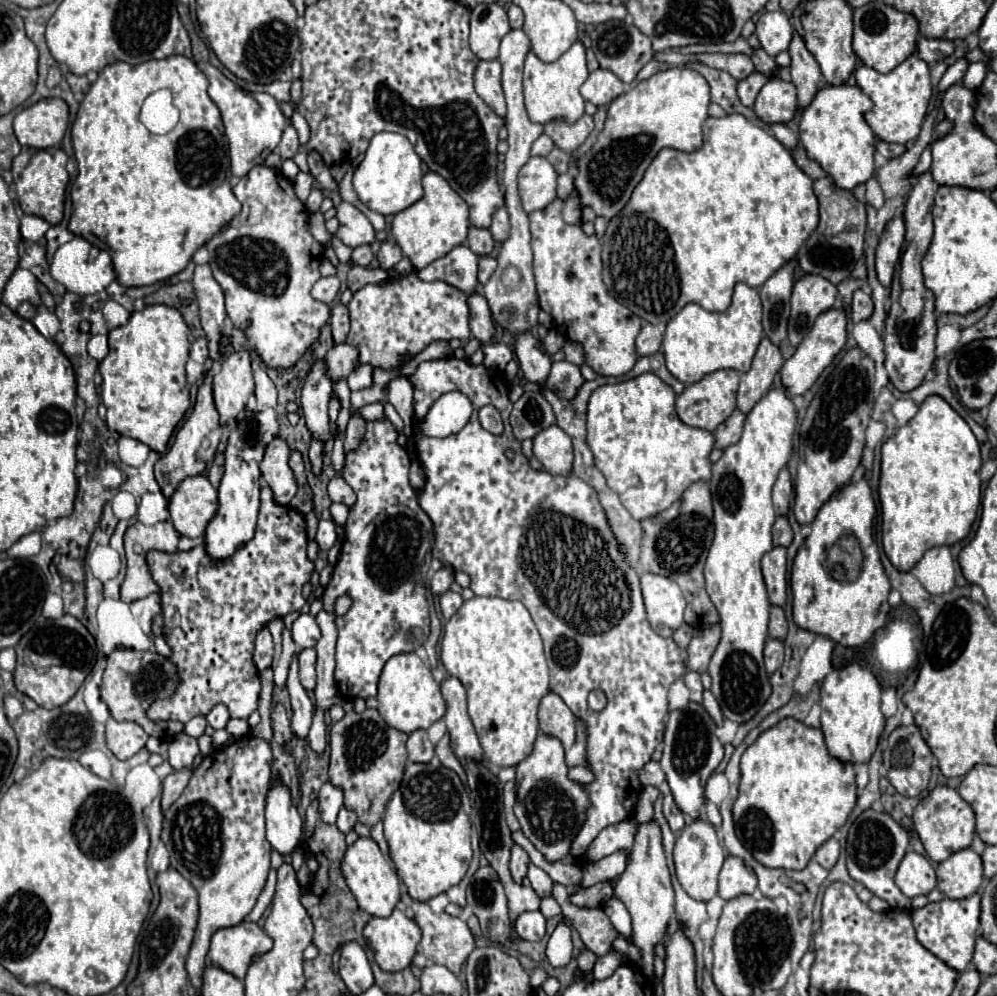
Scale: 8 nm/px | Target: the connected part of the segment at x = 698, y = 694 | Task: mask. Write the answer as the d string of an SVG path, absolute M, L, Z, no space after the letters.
M687 671L687 673L685 673L685 677L683 677L683 681L685 681L685 685L687 685L687 687L689 687L689 691L691 691L691 701L701 703L701 699L703 699L701 675L699 675L699 673L695 673L695 671Z

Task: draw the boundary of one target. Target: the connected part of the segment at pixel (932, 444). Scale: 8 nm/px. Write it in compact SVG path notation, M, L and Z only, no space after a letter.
M937 395L927 397L917 415L891 435L881 447L879 501L883 517L883 551L897 571L911 571L923 553L931 547L955 545L963 541L977 517L981 505L981 453L969 425Z

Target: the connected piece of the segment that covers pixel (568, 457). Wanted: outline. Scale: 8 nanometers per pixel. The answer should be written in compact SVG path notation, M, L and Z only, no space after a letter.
M551 425L533 437L533 455L541 461L547 473L551 475L571 475L573 467L573 443L571 437Z

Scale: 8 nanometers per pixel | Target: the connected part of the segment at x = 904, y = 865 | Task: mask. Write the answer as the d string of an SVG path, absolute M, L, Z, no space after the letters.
M909 849L899 863L895 883L909 899L913 899L917 895L927 895L937 885L937 877L933 865L923 855Z

